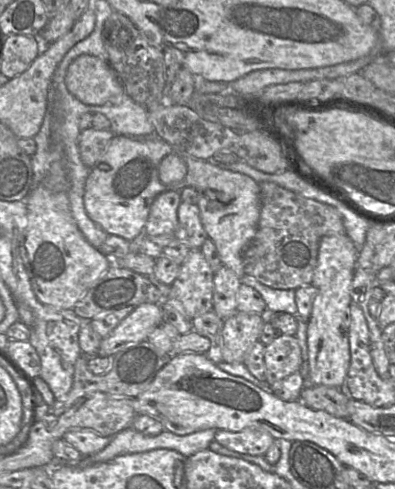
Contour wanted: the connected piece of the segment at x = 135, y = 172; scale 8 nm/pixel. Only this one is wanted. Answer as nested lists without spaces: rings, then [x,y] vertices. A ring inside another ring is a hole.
[[[115,135],[97,165],[90,169],[85,184],[85,210],[108,235],[134,241],[143,234],[157,195],[193,187],[198,193],[197,205],[202,225],[214,242],[223,266],[242,278],[245,275],[243,253],[258,229],[260,184],[245,174],[221,165],[224,164],[195,158],[159,138],[141,141]]]

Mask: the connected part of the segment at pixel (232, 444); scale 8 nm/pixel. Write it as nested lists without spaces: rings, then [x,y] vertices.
[[[251,428],[240,432],[217,430],[214,441],[235,452],[262,457],[275,443],[275,439],[267,432]]]

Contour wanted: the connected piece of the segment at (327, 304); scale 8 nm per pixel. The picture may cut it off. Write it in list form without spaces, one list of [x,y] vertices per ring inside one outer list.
[[[346,234],[325,236],[319,243],[311,285],[317,289],[307,323],[308,375],[310,386],[341,388],[350,366],[349,326],[351,283],[358,250]]]

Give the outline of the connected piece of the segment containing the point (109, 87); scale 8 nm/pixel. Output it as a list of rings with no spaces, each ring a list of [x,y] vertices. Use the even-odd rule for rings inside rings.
[[[82,54],[69,65],[65,84],[69,92],[87,105],[120,104],[124,87],[106,58]]]

